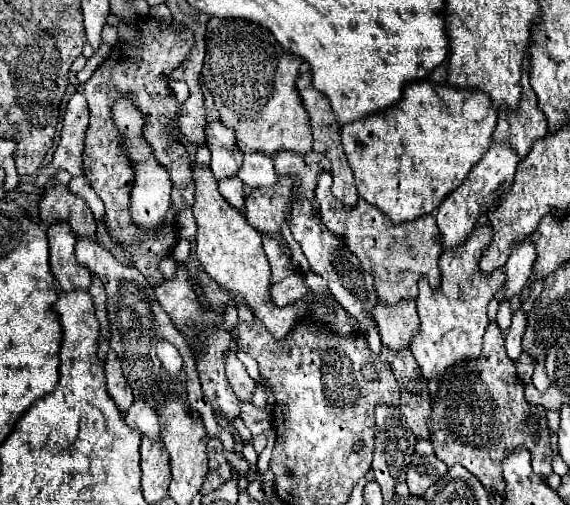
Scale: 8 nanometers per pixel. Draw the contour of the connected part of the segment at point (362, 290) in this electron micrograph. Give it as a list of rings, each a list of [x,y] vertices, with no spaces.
[[[295,200],[293,202],[293,210],[291,210],[291,218],[289,218],[289,228],[293,232],[293,238],[301,244],[303,254],[309,260],[309,268],[327,280],[329,290],[339,300],[339,304],[343,304],[343,308],[351,316],[357,318],[359,330],[365,334],[367,344],[371,346],[371,352],[375,356],[379,356],[381,348],[383,348],[383,342],[381,342],[377,324],[373,322],[373,316],[371,316],[371,308],[375,306],[375,300],[377,300],[377,294],[373,290],[373,276],[369,272],[363,272],[359,260],[343,246],[343,242],[337,236],[333,236],[323,226],[321,216],[313,214],[311,210],[313,210],[313,206],[307,200]]]

